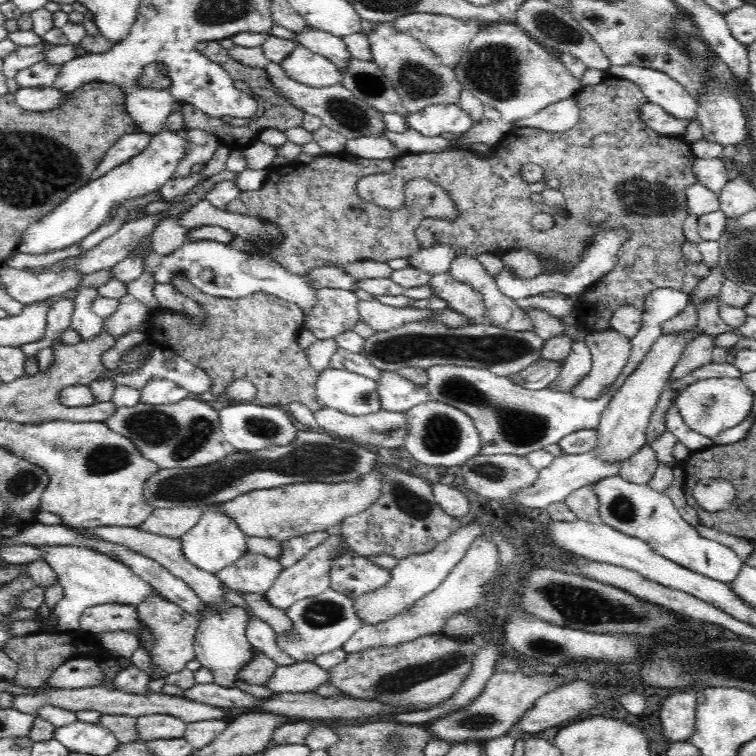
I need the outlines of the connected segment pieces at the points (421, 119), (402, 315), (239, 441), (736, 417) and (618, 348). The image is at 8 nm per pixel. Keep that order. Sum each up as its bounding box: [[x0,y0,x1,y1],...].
[[406,103,474,138],[358,299,435,332],[219,404,299,452],[676,376,754,438],[571,329,632,399]]

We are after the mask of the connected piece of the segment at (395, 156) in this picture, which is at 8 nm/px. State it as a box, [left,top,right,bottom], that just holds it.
[344,136,404,161]

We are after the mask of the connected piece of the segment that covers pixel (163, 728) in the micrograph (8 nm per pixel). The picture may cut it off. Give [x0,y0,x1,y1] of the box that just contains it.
[135,714,187,742]

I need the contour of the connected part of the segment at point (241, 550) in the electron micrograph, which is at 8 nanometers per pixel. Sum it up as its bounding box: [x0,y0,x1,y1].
[180,505,247,575]

